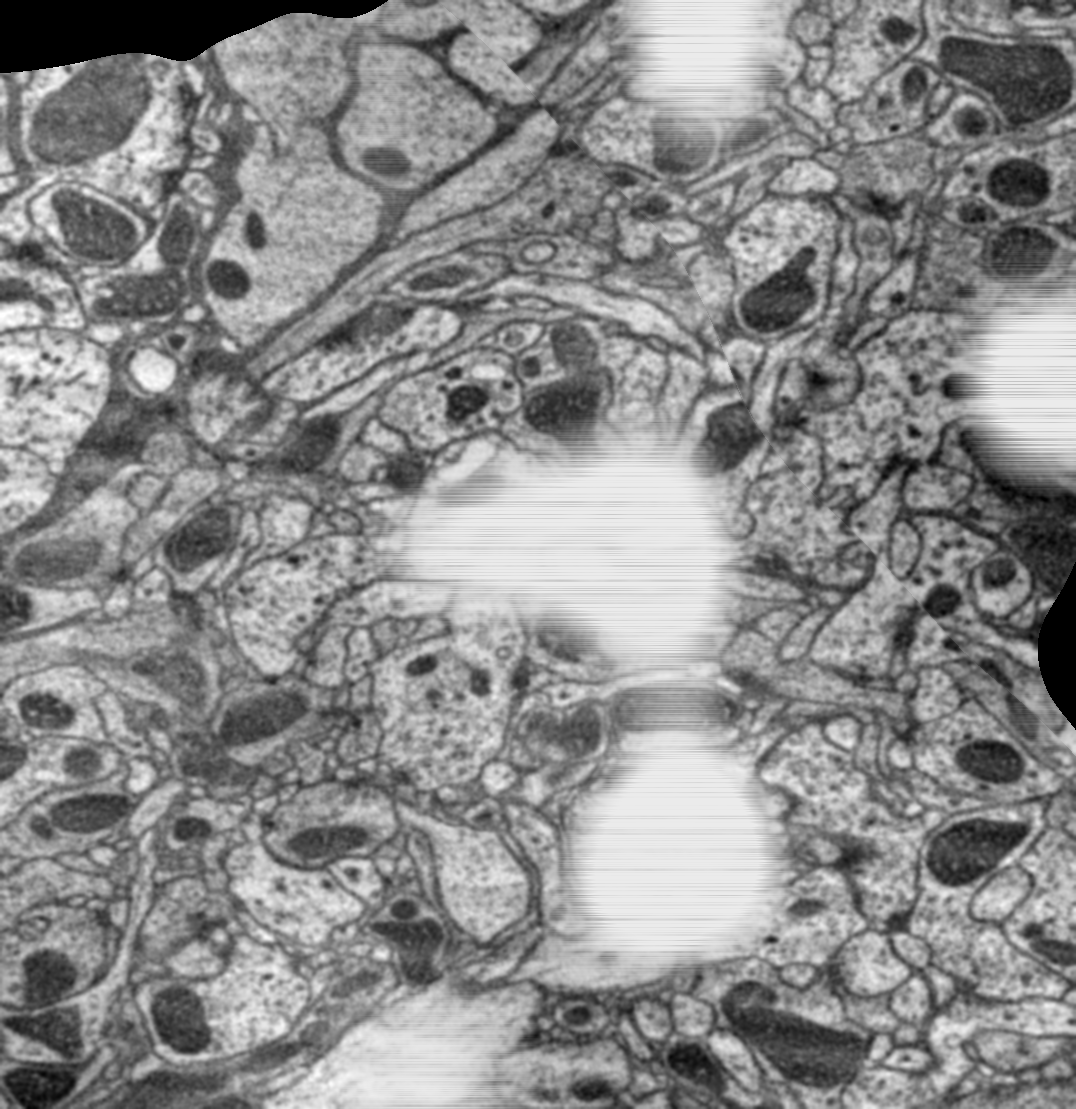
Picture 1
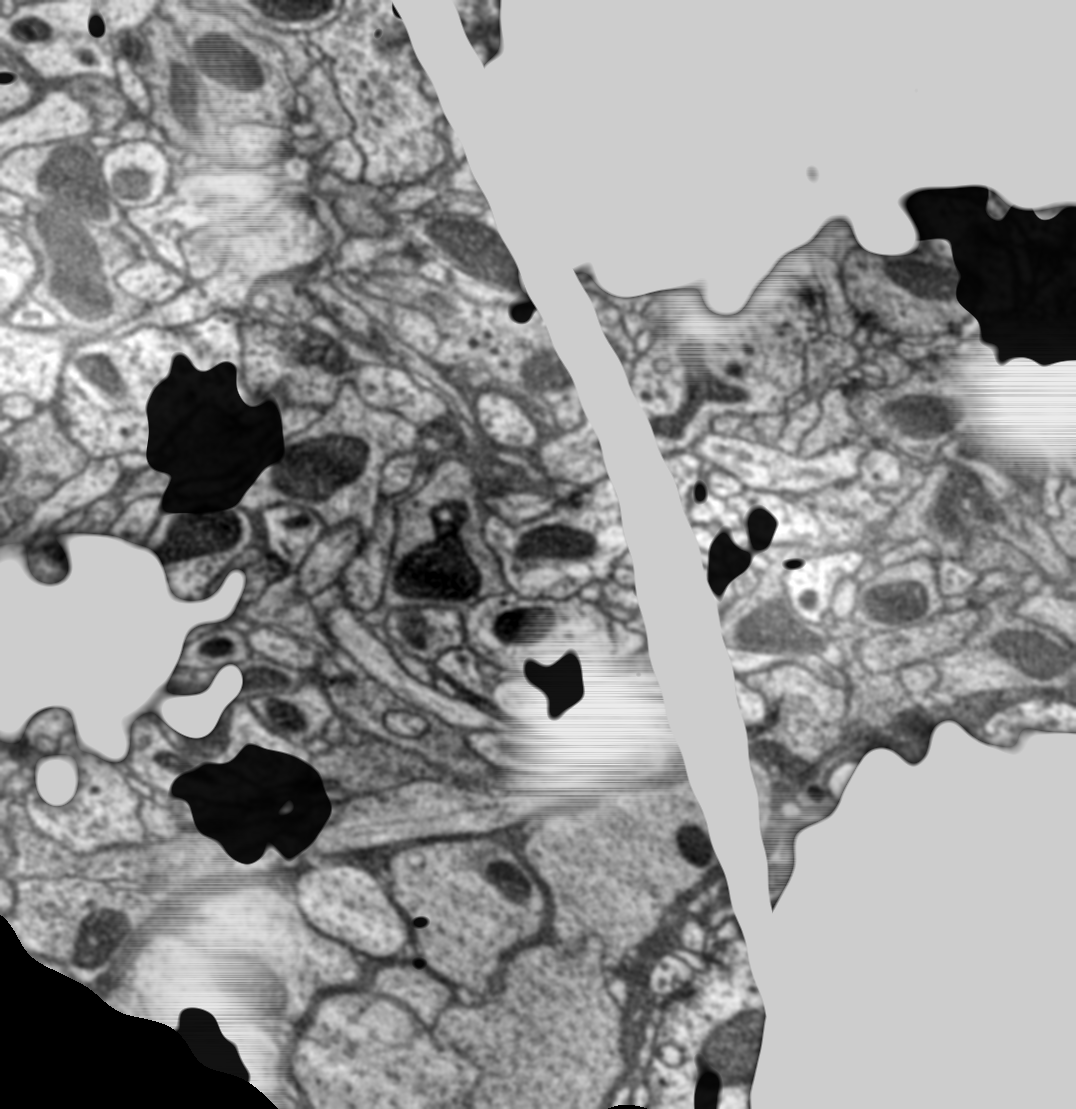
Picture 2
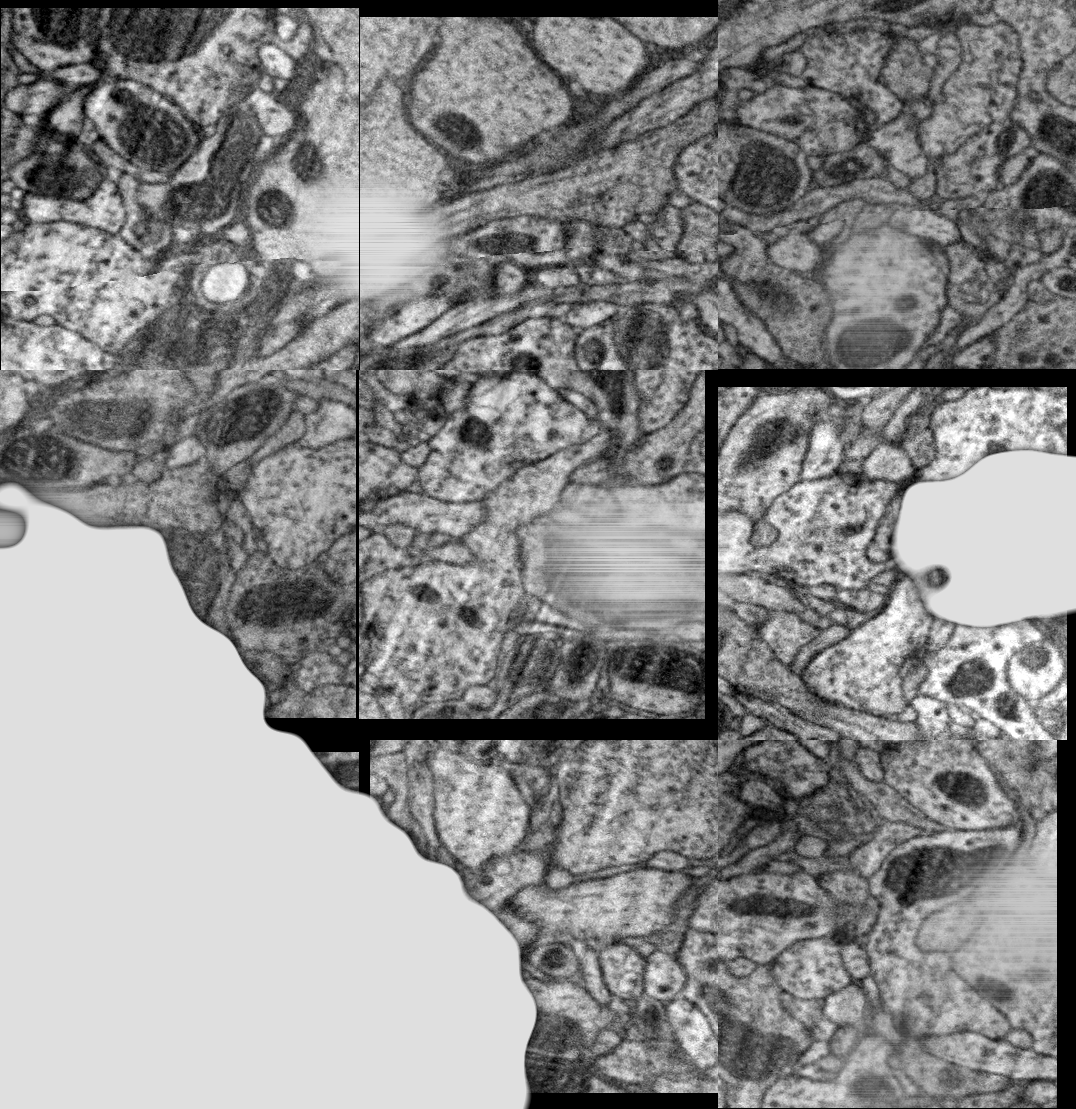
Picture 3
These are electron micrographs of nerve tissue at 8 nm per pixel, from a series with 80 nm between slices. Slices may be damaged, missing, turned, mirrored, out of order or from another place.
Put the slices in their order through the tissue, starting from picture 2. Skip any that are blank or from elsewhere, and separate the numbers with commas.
2, 1, 3

